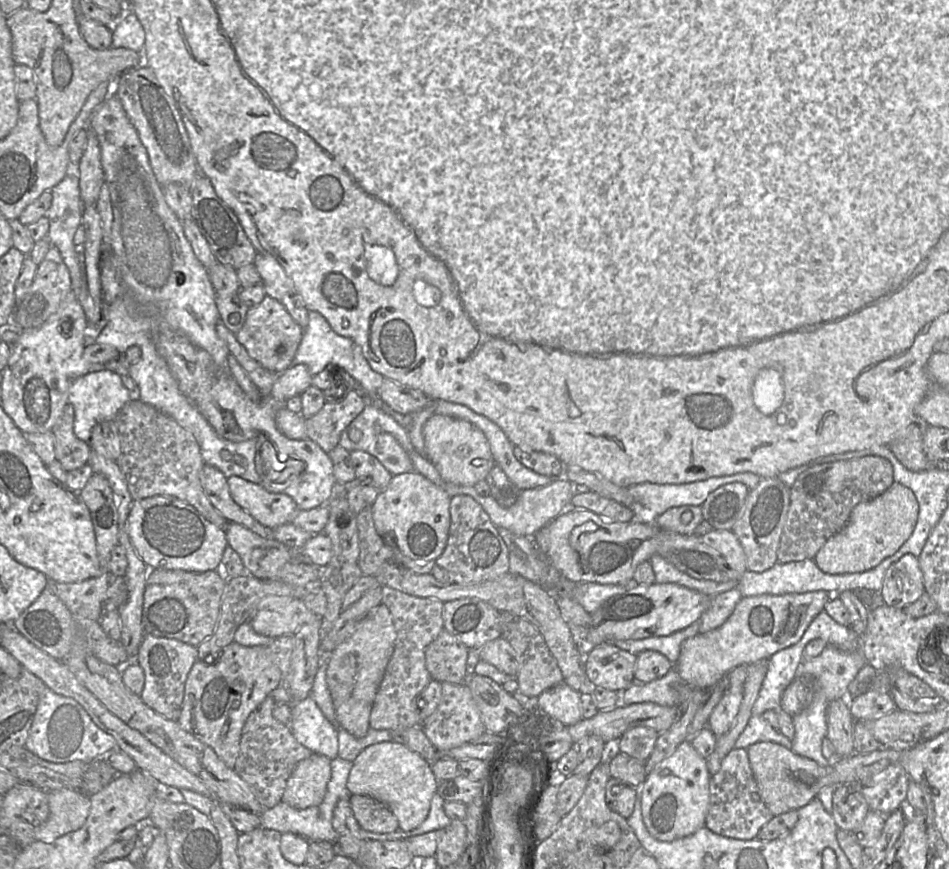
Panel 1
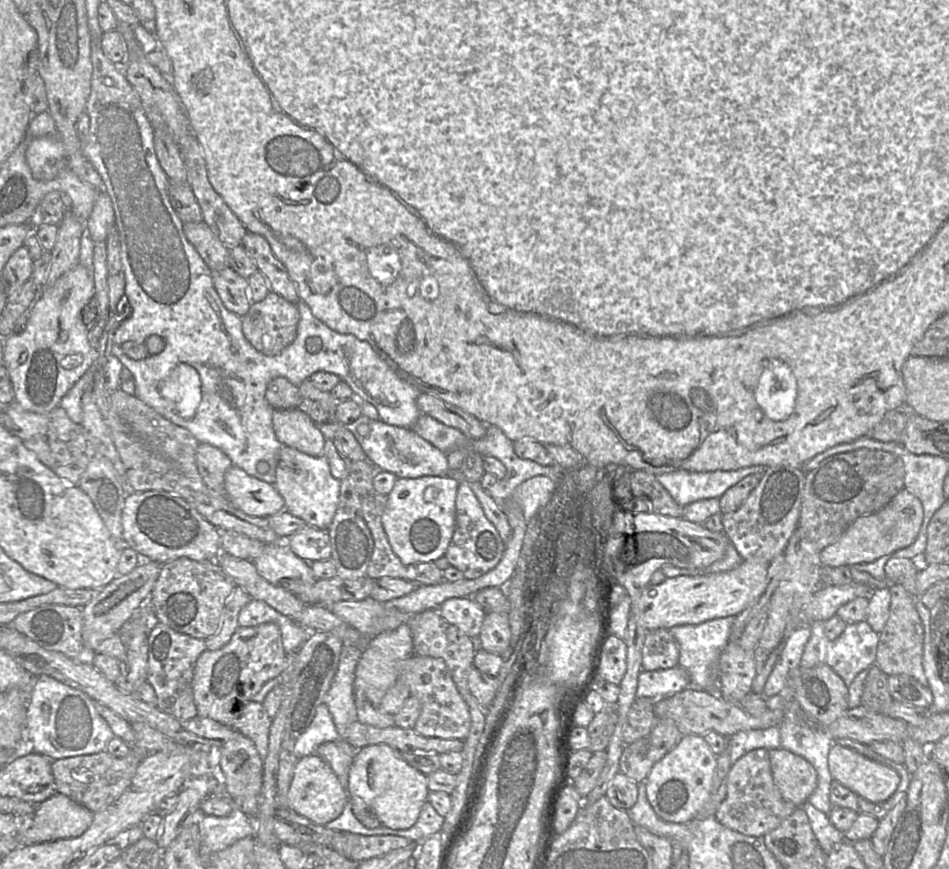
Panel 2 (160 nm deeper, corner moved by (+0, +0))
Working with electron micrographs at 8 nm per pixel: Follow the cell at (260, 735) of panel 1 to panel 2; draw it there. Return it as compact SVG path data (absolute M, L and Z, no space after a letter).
M250 701L237 711L231 727L251 739L262 759L268 754L269 735L272 719L262 703Z

